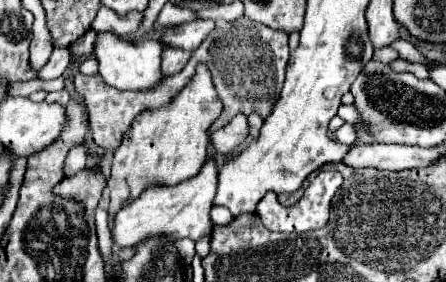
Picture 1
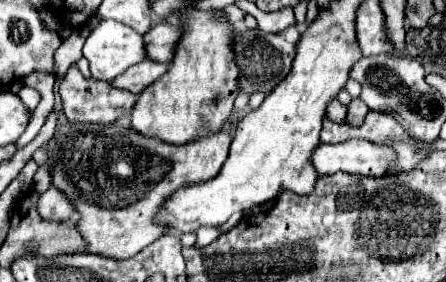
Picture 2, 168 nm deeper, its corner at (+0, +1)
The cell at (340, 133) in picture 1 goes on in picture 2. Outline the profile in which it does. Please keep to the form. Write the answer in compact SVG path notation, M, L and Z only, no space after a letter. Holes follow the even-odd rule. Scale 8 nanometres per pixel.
M354 99L350 105L348 105L348 115L346 115L346 123L350 127L360 127L364 123L364 117L366 117L368 109L366 105L362 105L362 101Z

